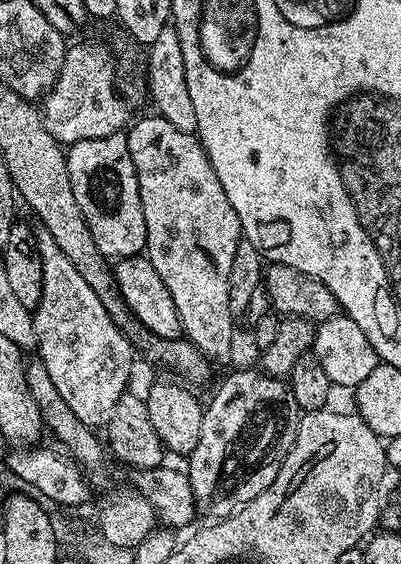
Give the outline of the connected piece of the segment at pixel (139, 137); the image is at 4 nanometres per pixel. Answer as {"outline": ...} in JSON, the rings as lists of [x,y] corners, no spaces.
{"outline":[[[156,113],[145,115],[134,122],[127,131],[127,149],[135,165],[135,177],[139,181],[139,201],[143,205],[143,221],[147,225],[147,241],[144,254],[151,261],[155,273],[163,277],[171,301],[175,301],[175,313],[179,313],[184,338],[205,354],[206,359],[225,359],[233,351],[233,319],[228,281],[236,247],[243,239],[241,222],[215,177],[215,169],[203,149],[200,139],[191,131],[175,129],[171,121]]]}

